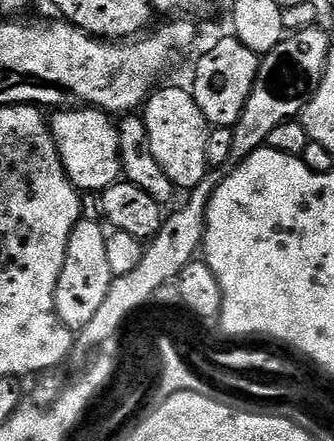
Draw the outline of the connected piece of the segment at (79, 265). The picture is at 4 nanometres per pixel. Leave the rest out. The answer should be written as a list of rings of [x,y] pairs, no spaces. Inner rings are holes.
[[[85,217],[75,225],[75,229],[71,229],[63,273],[59,273],[59,281],[55,285],[57,318],[61,320],[62,327],[67,327],[74,333],[85,327],[91,317],[95,317],[95,312],[103,306],[107,289],[111,289],[115,278],[111,273],[111,264],[107,261],[107,231],[98,223]]]

